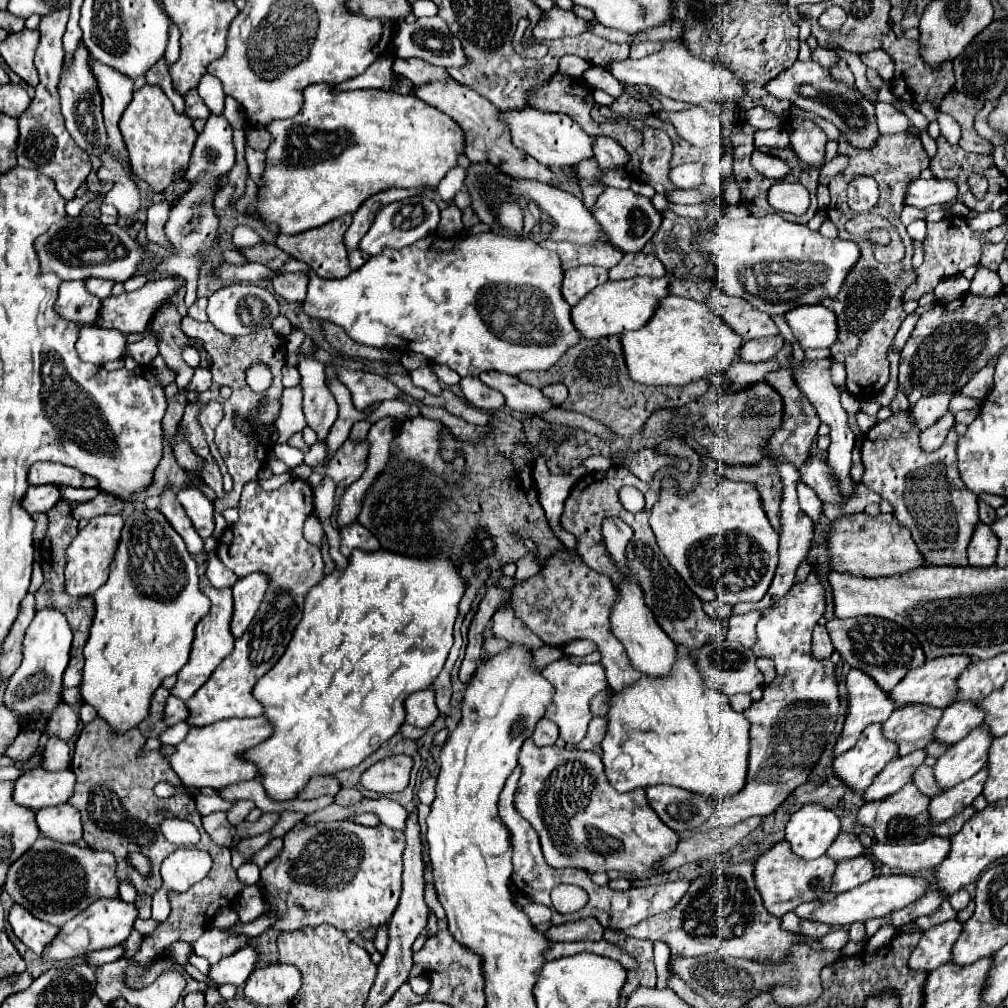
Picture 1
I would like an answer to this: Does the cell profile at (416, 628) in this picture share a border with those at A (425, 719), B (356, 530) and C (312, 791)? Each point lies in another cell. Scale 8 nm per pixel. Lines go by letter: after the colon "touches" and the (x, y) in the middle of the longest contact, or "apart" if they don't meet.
A: touches (407, 697)
B: touches (362, 550)
C: touches (311, 778)

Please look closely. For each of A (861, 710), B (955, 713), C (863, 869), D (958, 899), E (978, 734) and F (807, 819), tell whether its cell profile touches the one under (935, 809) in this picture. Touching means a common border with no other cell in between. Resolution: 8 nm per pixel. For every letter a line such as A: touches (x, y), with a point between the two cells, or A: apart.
A: apart
B: apart
C: apart
D: apart
E: touches (962, 781)
F: apart

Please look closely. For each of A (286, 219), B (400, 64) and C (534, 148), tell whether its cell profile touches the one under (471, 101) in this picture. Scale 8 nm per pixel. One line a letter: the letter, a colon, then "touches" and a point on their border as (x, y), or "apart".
A: touches (446, 115)
B: touches (433, 81)
C: touches (519, 147)

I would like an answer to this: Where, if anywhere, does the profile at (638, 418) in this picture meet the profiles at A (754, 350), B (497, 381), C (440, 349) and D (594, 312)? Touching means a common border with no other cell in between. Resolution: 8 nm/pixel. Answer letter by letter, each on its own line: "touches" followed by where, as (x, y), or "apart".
A: apart
B: touches (527, 383)
C: touches (551, 365)
D: touches (601, 337)

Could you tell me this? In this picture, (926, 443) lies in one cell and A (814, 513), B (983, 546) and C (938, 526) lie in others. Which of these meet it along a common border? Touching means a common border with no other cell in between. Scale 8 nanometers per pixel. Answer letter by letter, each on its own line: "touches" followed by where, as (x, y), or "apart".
A: apart
B: apart
C: touches (935, 449)

